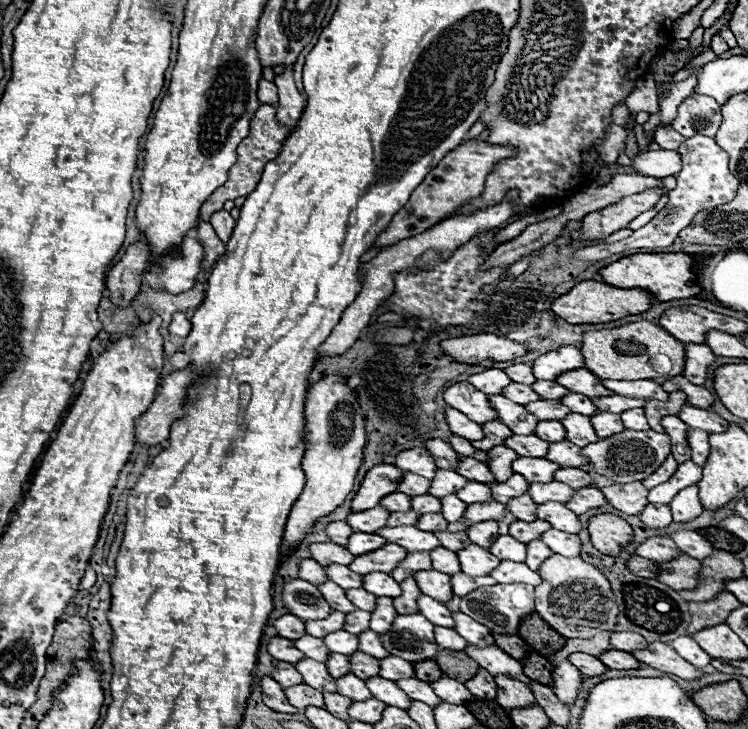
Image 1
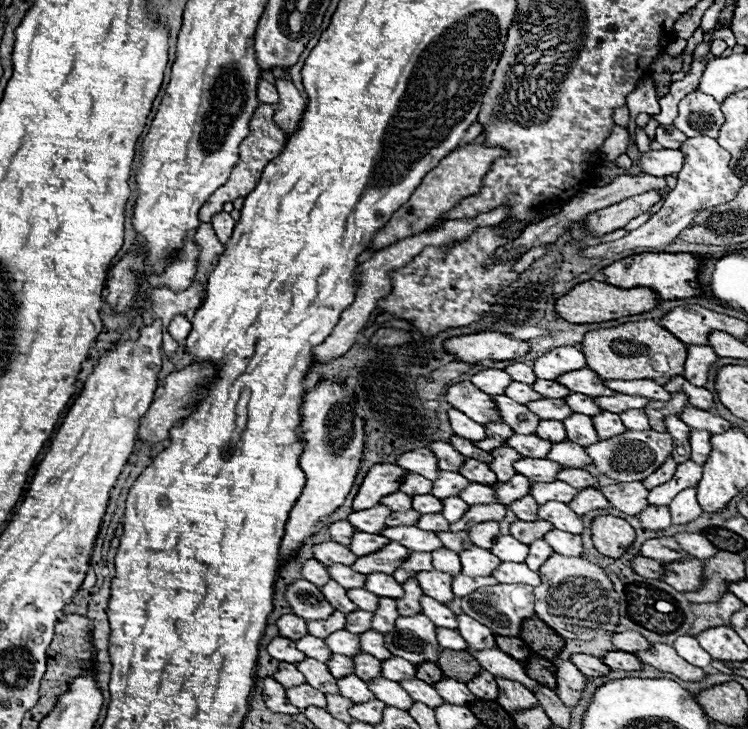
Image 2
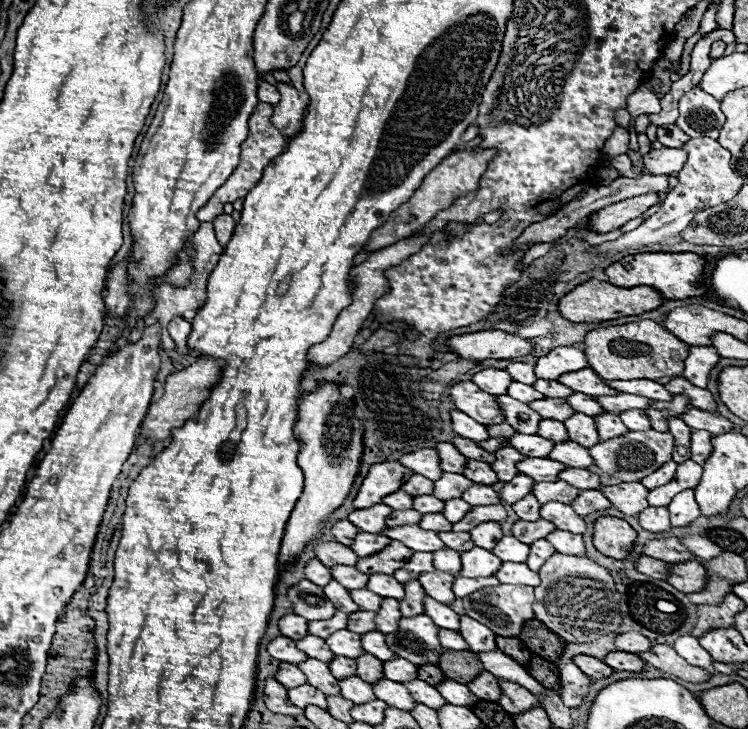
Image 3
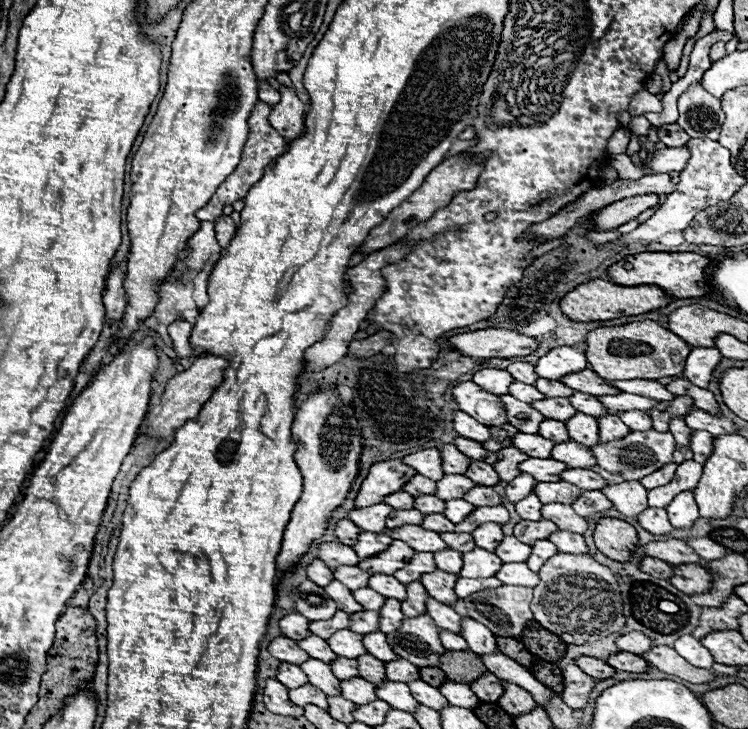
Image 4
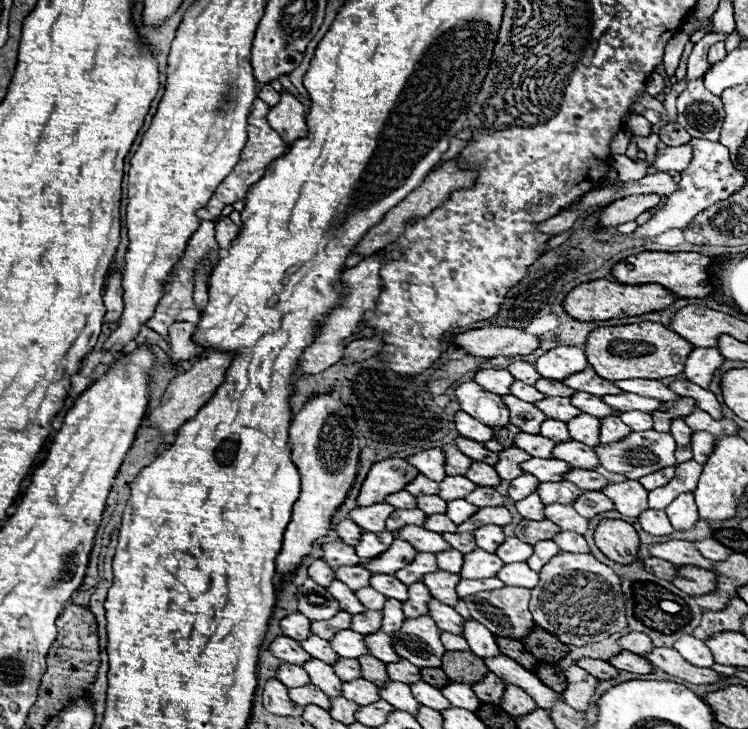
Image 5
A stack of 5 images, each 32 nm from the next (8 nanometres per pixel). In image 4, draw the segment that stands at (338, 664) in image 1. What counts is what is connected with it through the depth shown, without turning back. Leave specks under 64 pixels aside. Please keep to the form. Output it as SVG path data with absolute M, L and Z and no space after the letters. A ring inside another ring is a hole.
M336 658L330 666L332 666L332 672L334 672L334 676L336 676L338 680L358 676L358 666L356 666L356 660L350 660L350 658Z

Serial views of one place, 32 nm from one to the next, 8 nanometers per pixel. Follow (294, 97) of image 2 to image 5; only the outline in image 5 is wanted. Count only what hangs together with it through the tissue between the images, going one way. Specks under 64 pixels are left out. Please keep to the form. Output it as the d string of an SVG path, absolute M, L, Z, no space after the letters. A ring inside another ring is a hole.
M284 90L280 102L270 108L268 122L274 130L278 130L286 144L292 144L294 140L306 136L306 106Z

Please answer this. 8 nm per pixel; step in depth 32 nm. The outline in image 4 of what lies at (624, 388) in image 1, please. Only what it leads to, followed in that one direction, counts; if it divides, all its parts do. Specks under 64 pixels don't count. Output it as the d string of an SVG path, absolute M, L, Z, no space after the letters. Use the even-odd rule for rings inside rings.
M628 380L628 382L610 382L610 386L618 388L620 392L628 392L628 394L640 394L658 402L670 402L674 398L672 392L668 392L664 388L664 384L656 382L656 380Z

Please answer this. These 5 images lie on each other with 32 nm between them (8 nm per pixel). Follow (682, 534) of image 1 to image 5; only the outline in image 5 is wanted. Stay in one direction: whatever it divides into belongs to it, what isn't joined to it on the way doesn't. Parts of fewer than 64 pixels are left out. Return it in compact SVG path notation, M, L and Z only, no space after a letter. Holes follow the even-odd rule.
M704 538L704 540L696 540L696 542L692 542L694 546L696 546L696 550L704 556L704 558L708 558L708 560L724 560L724 558L728 558L728 554L732 554L732 550L730 548L726 548L726 546L722 546L720 542L716 542L716 540L712 540L712 538Z

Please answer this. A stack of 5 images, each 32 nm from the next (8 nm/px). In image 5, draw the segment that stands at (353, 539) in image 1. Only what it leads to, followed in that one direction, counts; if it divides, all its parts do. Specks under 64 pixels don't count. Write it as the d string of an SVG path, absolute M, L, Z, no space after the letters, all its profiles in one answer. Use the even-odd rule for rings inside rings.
M390 532L380 534L362 534L360 542L354 546L356 554L360 556L360 562L368 562L370 558L376 558L376 554L382 554L392 544Z

